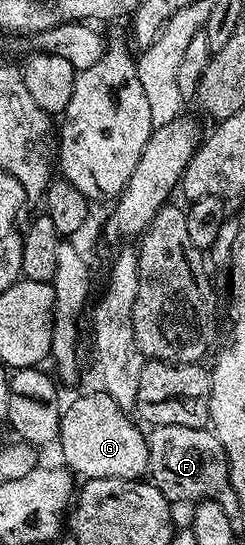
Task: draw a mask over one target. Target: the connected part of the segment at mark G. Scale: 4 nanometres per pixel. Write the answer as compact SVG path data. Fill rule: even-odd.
M101 391L86 393L83 397L76 398L67 409L65 406L61 410L61 415L56 445L57 448L62 448L62 457L66 460L63 461L65 468L71 473L82 479L128 479L129 481L137 481L147 476L147 434L141 433L134 426L135 418L127 410L116 407L116 403L112 403L107 393Z

